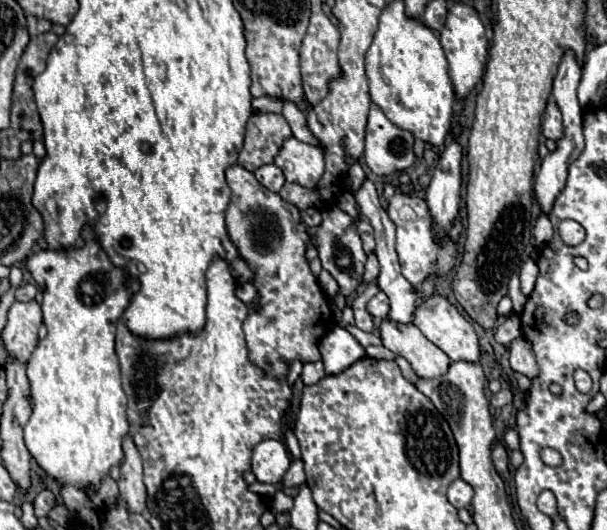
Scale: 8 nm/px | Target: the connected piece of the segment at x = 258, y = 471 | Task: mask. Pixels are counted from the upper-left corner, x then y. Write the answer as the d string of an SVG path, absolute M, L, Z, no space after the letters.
M266 439L254 447L252 473L262 483L278 483L290 467L286 445L276 439Z

